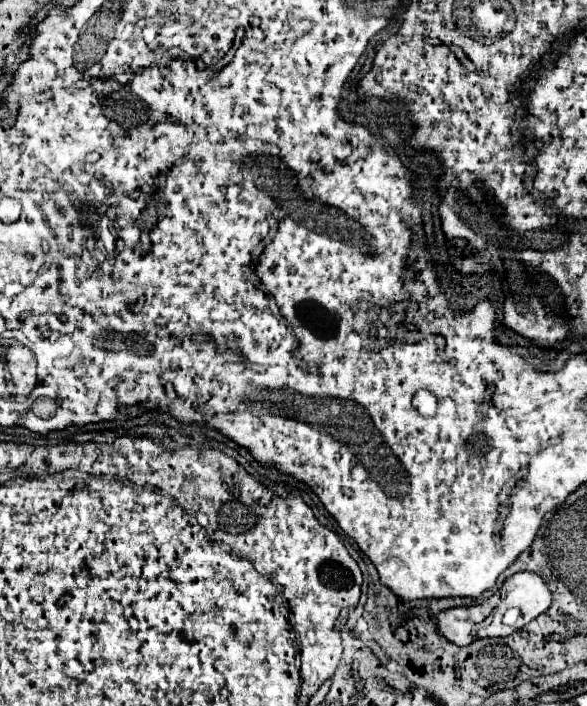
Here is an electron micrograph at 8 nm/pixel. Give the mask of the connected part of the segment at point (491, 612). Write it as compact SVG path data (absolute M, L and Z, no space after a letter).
M518 572L510 576L498 592L494 592L482 604L470 608L450 608L438 614L438 630L456 646L468 646L478 638L488 636L510 636L512 632L526 626L538 614L544 614L554 602L554 592L536 572Z

